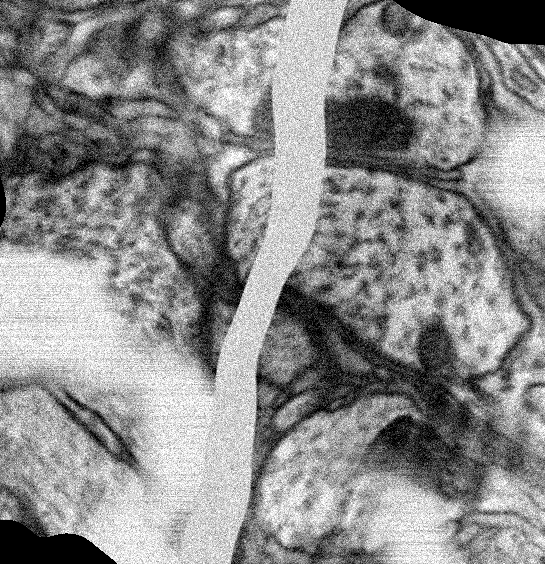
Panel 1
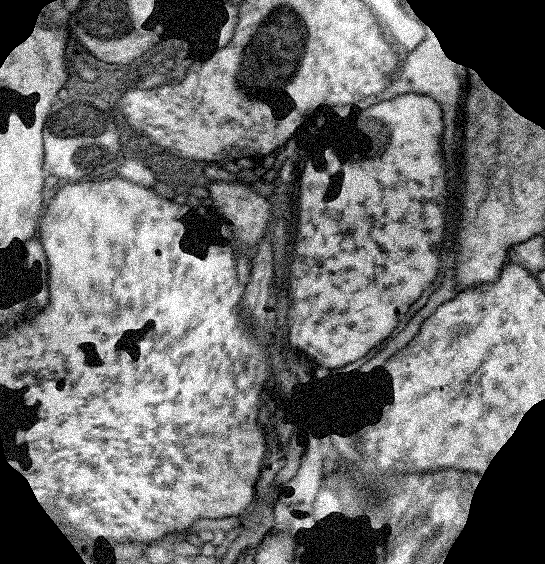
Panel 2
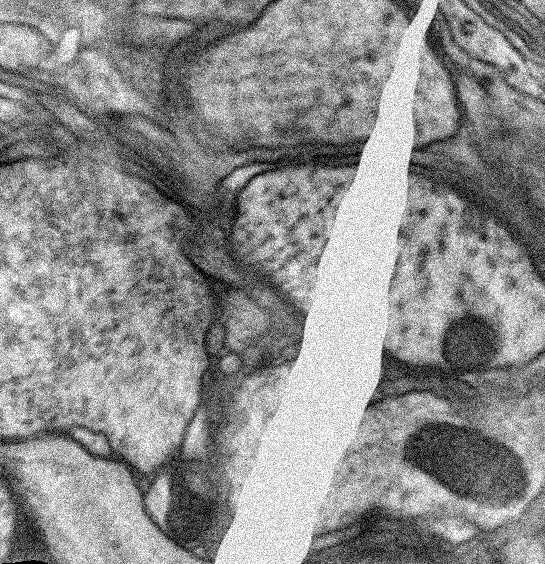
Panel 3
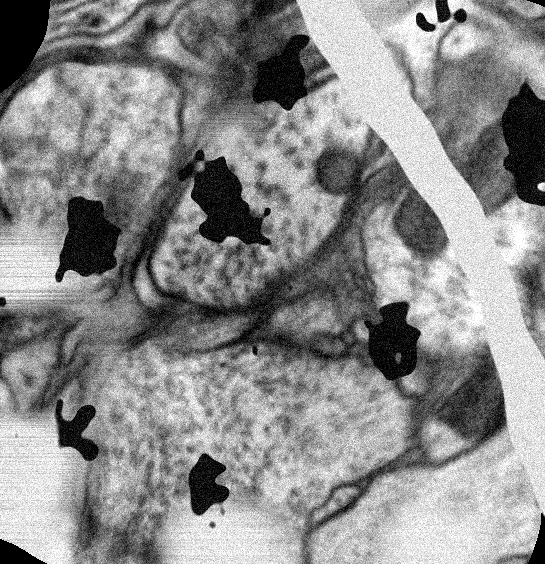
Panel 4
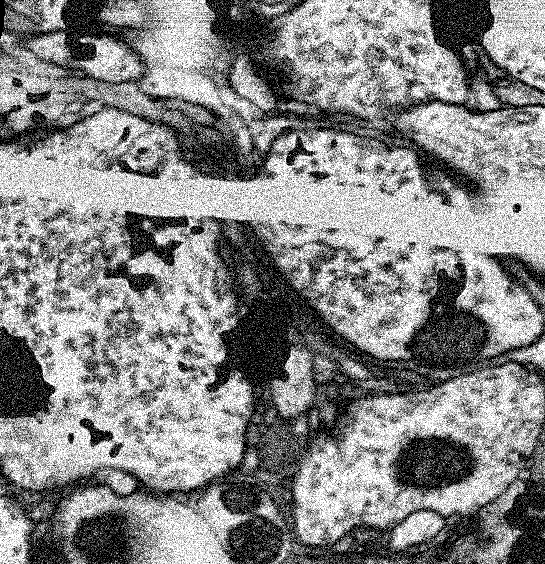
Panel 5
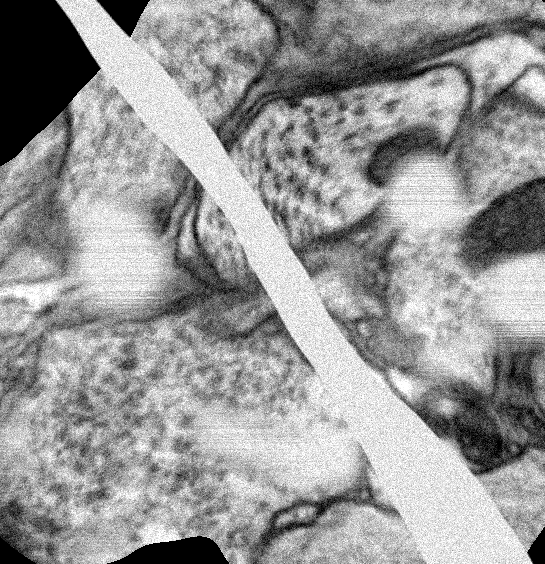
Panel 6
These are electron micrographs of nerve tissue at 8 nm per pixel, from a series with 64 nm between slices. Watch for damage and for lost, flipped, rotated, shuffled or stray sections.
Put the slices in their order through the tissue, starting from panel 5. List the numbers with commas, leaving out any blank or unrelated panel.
5, 2, 6, 3, 4, 1

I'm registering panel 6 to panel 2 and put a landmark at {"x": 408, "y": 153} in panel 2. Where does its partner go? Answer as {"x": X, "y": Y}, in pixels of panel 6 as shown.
{"x": 393, "y": 112}

